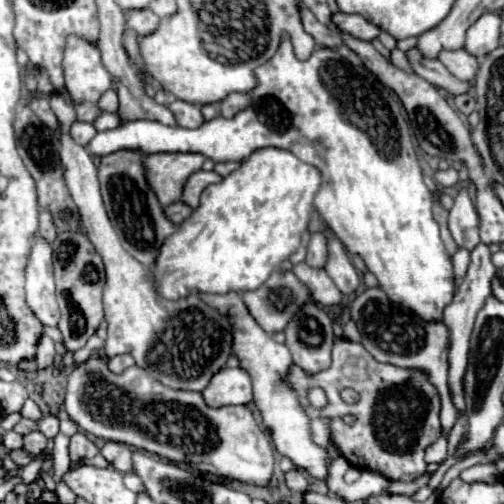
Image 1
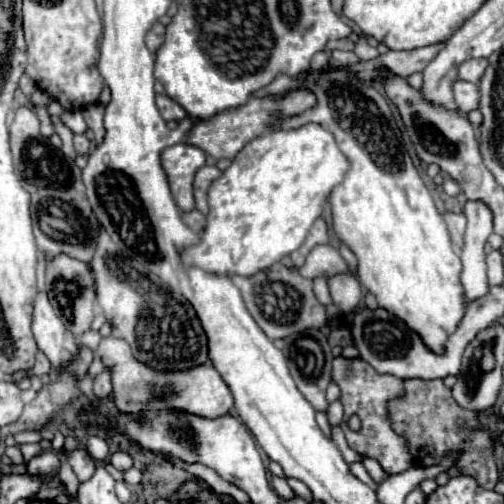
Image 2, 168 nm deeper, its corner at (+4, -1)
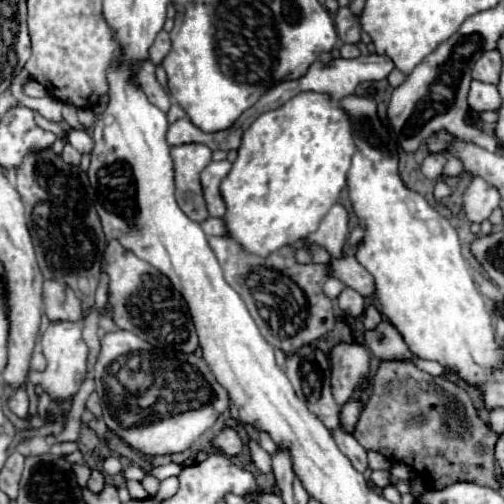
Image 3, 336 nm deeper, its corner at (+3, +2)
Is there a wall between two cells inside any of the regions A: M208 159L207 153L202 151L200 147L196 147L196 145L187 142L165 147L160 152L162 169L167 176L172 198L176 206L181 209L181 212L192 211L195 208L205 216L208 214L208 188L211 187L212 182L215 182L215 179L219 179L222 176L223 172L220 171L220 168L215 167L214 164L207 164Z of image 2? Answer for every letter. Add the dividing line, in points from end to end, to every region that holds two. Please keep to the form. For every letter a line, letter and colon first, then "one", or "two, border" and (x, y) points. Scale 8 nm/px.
A: two, border (206, 163), (193, 176), (192, 195), (195, 207)

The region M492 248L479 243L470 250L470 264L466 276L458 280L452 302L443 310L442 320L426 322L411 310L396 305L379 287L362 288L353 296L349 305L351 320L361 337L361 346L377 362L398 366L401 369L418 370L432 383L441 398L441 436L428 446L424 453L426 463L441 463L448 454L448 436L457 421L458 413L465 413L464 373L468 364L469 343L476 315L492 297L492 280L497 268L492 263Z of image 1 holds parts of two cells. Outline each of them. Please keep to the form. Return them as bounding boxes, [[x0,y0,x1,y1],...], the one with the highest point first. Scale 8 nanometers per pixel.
[[441,243,498,413],[349,287,457,463]]

